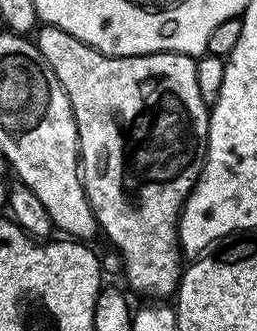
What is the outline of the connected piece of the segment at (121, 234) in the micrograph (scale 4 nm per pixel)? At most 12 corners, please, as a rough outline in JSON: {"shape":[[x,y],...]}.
{"shape":[[36,42],[129,290],[168,298],[210,131],[195,60]]}

